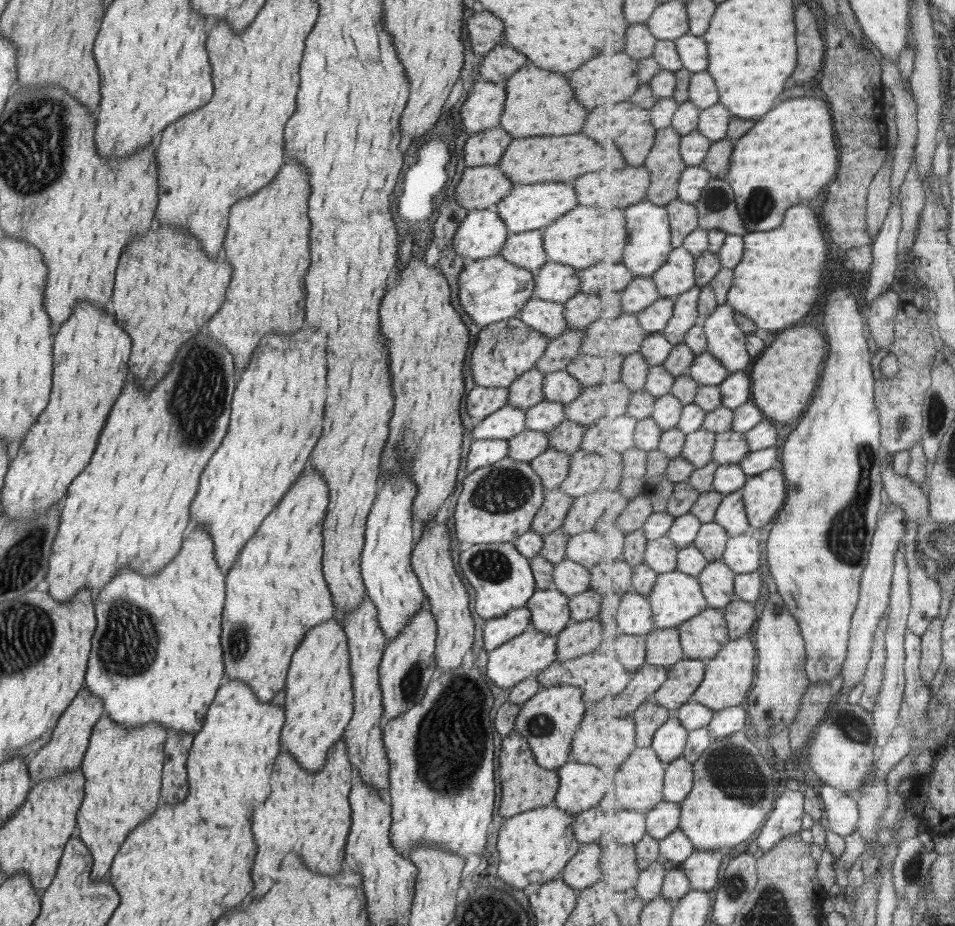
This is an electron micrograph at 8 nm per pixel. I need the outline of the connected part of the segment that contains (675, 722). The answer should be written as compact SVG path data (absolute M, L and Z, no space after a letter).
M676 714L657 732L654 747L667 764L685 756L691 730Z

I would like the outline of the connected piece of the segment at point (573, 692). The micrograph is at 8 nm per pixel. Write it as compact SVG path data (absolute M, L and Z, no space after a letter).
M554 685L540 690L521 704L514 729L528 742L538 766L557 770L572 759L571 744L587 706L581 688L573 685Z

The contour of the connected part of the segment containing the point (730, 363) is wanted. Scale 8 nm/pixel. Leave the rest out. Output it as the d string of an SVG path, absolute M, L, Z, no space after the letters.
M722 304L707 320L703 321L710 341L710 353L713 353L732 373L751 370L757 359L748 349L749 333L741 327L737 319L737 309L734 305Z

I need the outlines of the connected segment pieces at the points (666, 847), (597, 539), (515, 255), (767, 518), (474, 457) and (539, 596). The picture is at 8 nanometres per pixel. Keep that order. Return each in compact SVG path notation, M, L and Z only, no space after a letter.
M680 828L672 836L661 841L661 858L659 862L669 870L681 869L698 849L690 836Z
M598 528L588 532L581 532L570 536L565 556L590 569L599 562L600 546L602 546L602 536L598 534Z
M541 229L509 234L499 254L533 274L548 262Z
M772 469L751 475L743 492L754 526L764 528L772 520L777 520L780 511L789 503L790 481L785 471Z
M473 440L466 458L466 472L469 474L478 468L494 464L506 458L507 454L507 440Z
M555 588L535 589L525 604L531 612L531 626L544 634L557 635L571 620L569 597Z

